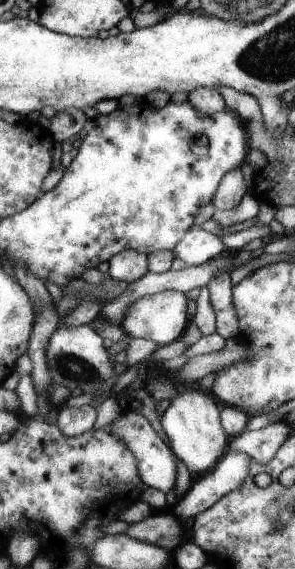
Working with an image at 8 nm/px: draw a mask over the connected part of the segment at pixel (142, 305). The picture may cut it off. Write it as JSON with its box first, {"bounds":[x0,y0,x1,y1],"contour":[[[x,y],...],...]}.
{"bounds":[120,290,188,345],"contour":[[[173,290],[143,296],[131,304],[120,326],[132,339],[149,340],[157,345],[173,343],[173,340],[177,340],[177,336],[181,336],[183,330],[188,328],[187,297],[185,293]]]}

